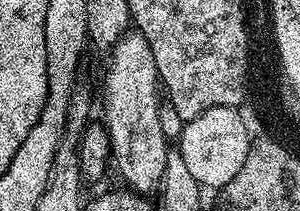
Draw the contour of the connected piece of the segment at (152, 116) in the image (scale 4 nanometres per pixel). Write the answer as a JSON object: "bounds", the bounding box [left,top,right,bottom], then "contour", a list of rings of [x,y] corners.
{"bounds":[102,30,168,194],"contour":[[[128,30],[123,34],[114,47],[109,49],[108,56],[110,56],[110,65],[106,68],[106,82],[102,86],[102,102],[106,106],[106,117],[104,123],[106,126],[106,133],[110,135],[110,155],[112,157],[113,167],[118,167],[118,172],[127,180],[129,187],[139,194],[150,194],[150,191],[157,189],[162,182],[162,175],[165,172],[165,158],[168,151],[168,144],[166,144],[166,132],[162,129],[162,108],[158,105],[158,96],[160,100],[160,81],[158,79],[158,71],[156,70],[156,58],[152,58],[152,50],[148,46],[148,42],[144,38],[144,34],[137,30]]]}

